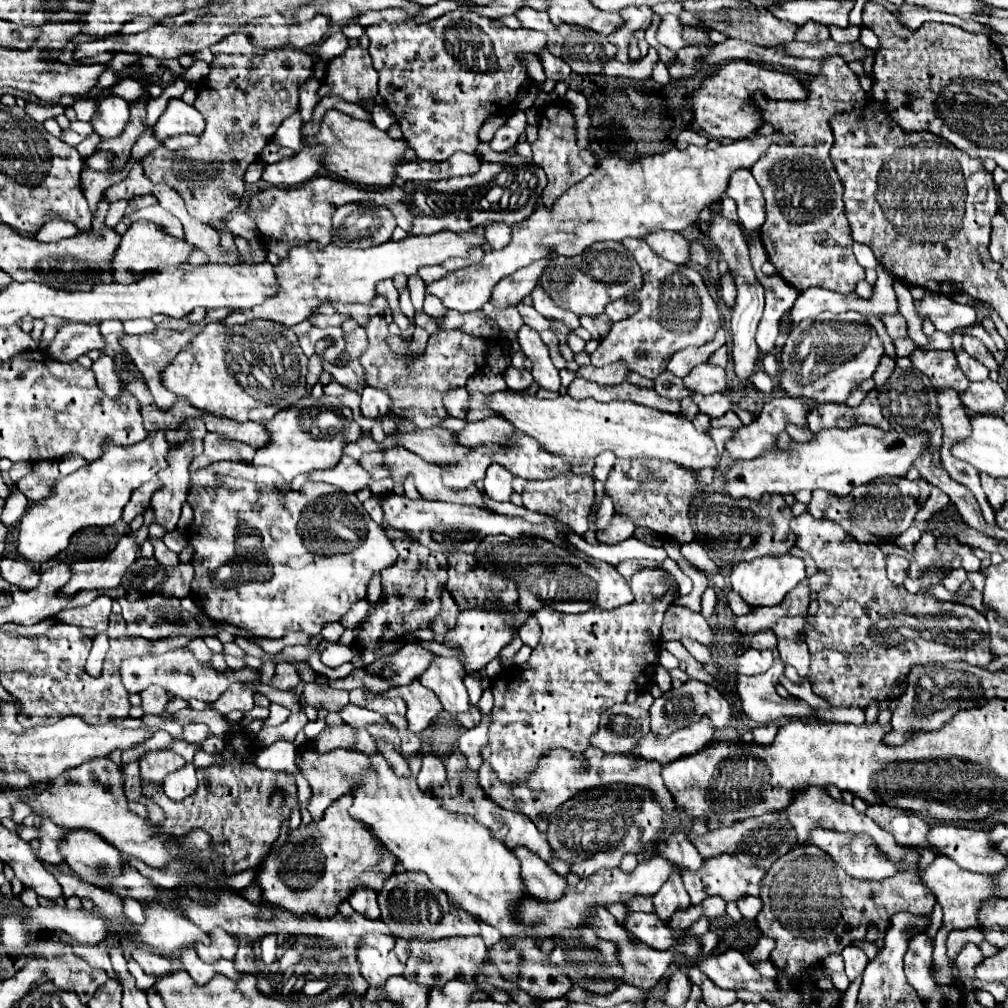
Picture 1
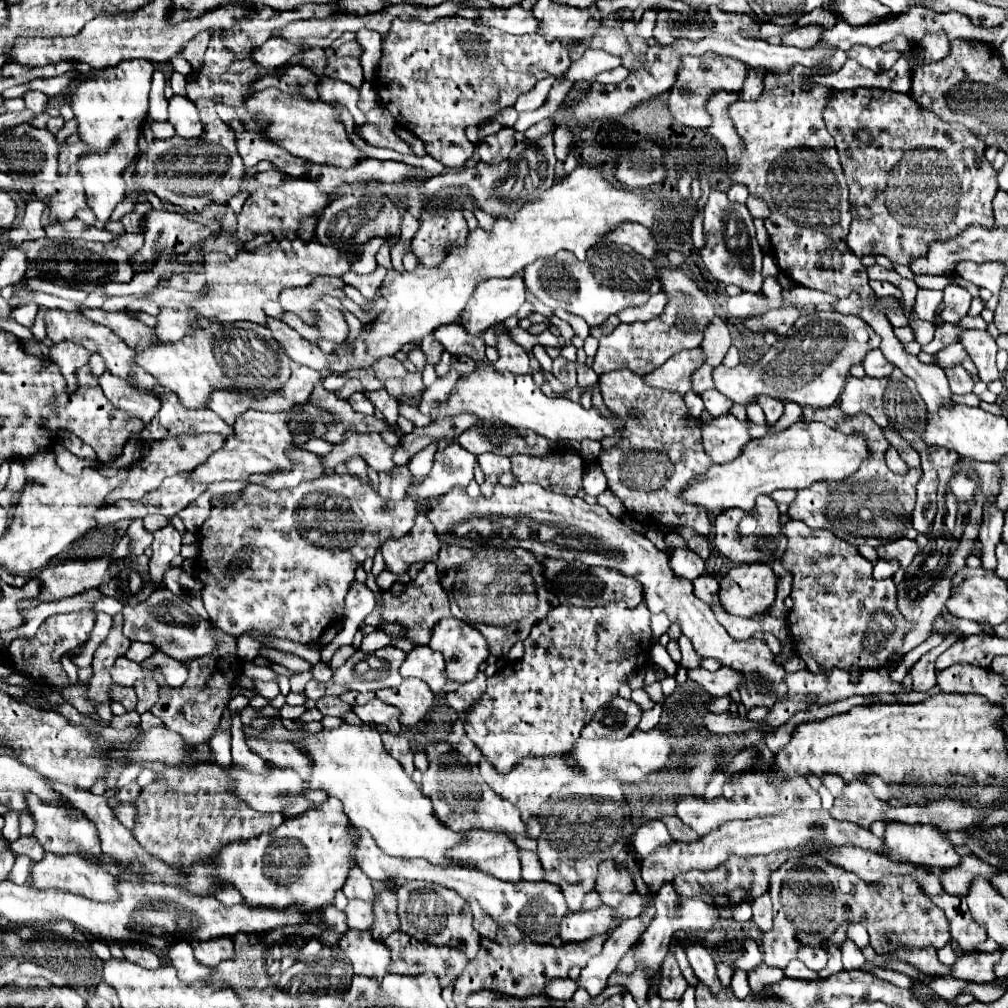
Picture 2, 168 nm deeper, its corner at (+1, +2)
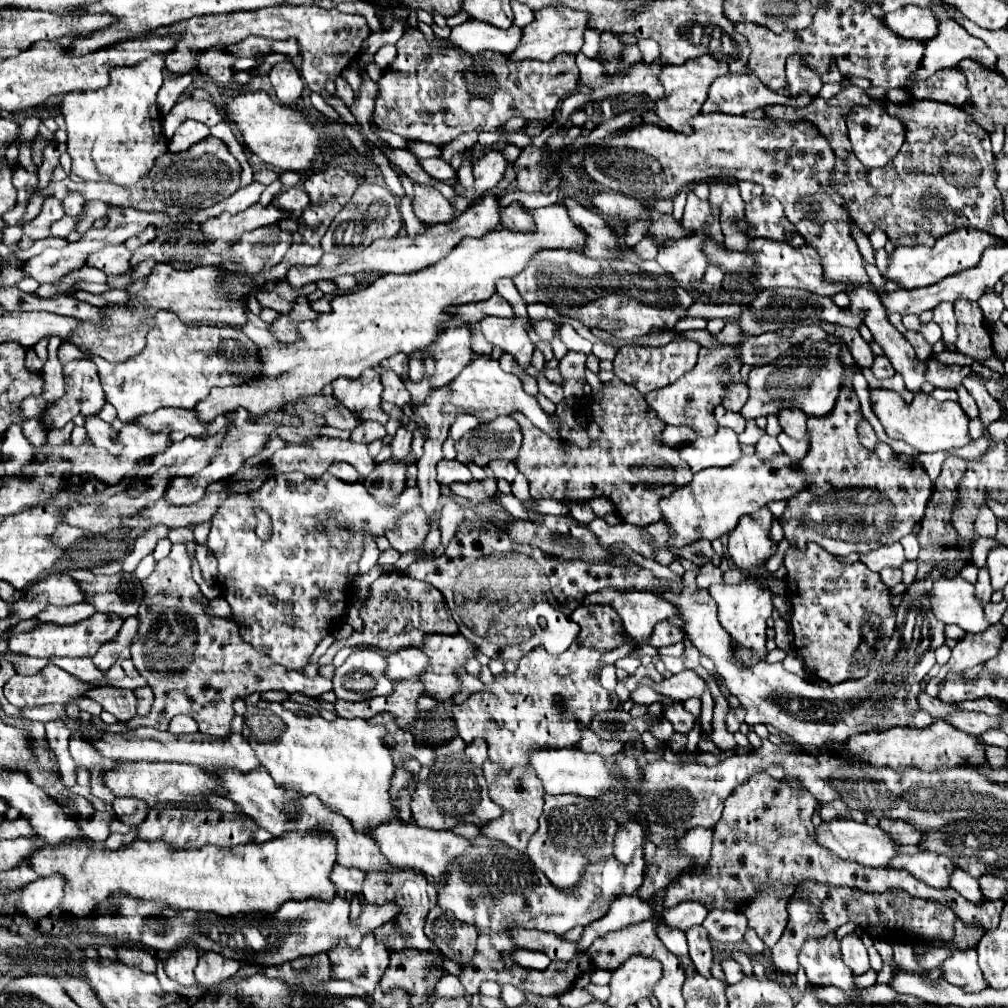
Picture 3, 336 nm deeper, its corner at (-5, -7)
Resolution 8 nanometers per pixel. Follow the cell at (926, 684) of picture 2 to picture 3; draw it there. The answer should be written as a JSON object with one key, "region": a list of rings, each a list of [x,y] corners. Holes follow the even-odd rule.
{"region":[[[995,624],[995,626],[989,626],[981,634],[965,634],[965,638],[953,648],[951,660],[945,666],[941,666],[937,678],[931,678],[927,682],[925,692],[929,696],[939,696],[939,684],[945,680],[949,672],[963,672],[967,668],[973,668],[981,662],[991,660],[1001,648],[1005,630],[1007,628],[1003,624]]]}

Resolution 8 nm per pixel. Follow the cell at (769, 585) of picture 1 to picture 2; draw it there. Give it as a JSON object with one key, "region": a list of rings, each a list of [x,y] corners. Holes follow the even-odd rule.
{"region":[[[765,563],[739,565],[719,581],[719,599],[727,613],[751,617],[771,607],[777,593],[777,575]]]}

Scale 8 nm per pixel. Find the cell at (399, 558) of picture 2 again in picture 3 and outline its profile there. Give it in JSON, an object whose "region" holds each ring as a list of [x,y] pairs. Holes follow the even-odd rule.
{"region":[[[415,508],[409,514],[405,514],[403,518],[399,518],[395,528],[385,530],[385,538],[399,552],[415,550],[417,546],[421,546],[425,542],[427,534],[429,534],[429,524],[427,524],[427,516],[421,508]]]}

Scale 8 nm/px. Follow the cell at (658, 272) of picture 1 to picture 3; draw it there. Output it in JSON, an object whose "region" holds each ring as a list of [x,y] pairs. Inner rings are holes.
{"region":[[[677,338],[675,342],[663,346],[663,348],[633,348],[633,346],[625,346],[617,350],[617,356],[613,360],[613,372],[617,378],[621,378],[625,384],[635,386],[641,394],[665,388],[673,382],[677,382],[685,372],[689,372],[695,364],[697,364],[697,352],[699,352],[701,344],[699,342],[691,342],[687,338]]]}

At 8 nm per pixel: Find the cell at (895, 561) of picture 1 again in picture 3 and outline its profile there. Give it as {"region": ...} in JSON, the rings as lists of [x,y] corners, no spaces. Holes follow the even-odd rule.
{"region":[[[885,568],[879,576],[881,576],[881,580],[883,580],[889,588],[901,582],[901,570],[897,568]]]}

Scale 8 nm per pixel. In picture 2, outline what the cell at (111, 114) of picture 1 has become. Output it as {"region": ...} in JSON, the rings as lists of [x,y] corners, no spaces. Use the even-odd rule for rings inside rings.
{"region":[[[131,59],[115,67],[93,71],[71,97],[75,121],[79,123],[77,133],[89,145],[87,155],[79,161],[79,171],[85,177],[87,203],[101,223],[109,219],[115,205],[125,197],[121,171],[137,157],[137,139],[147,119],[153,69],[153,63],[147,59]]]}

